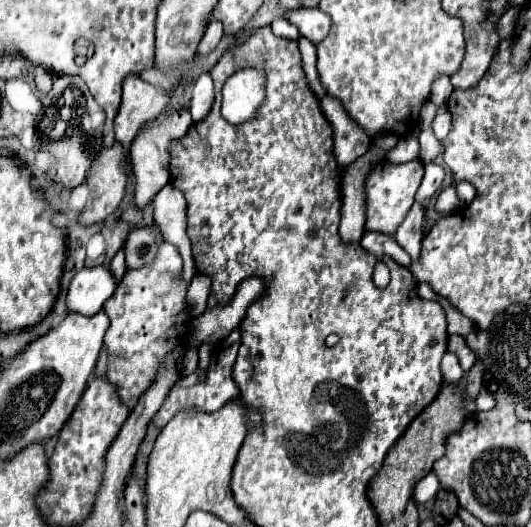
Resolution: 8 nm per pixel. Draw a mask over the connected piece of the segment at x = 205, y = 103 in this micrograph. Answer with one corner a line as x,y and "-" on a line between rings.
208,73
200,75
194,83
194,95
192,95
192,103
190,103
190,113
194,123
202,121
204,115
210,111
214,101
214,87
212,87
212,77

